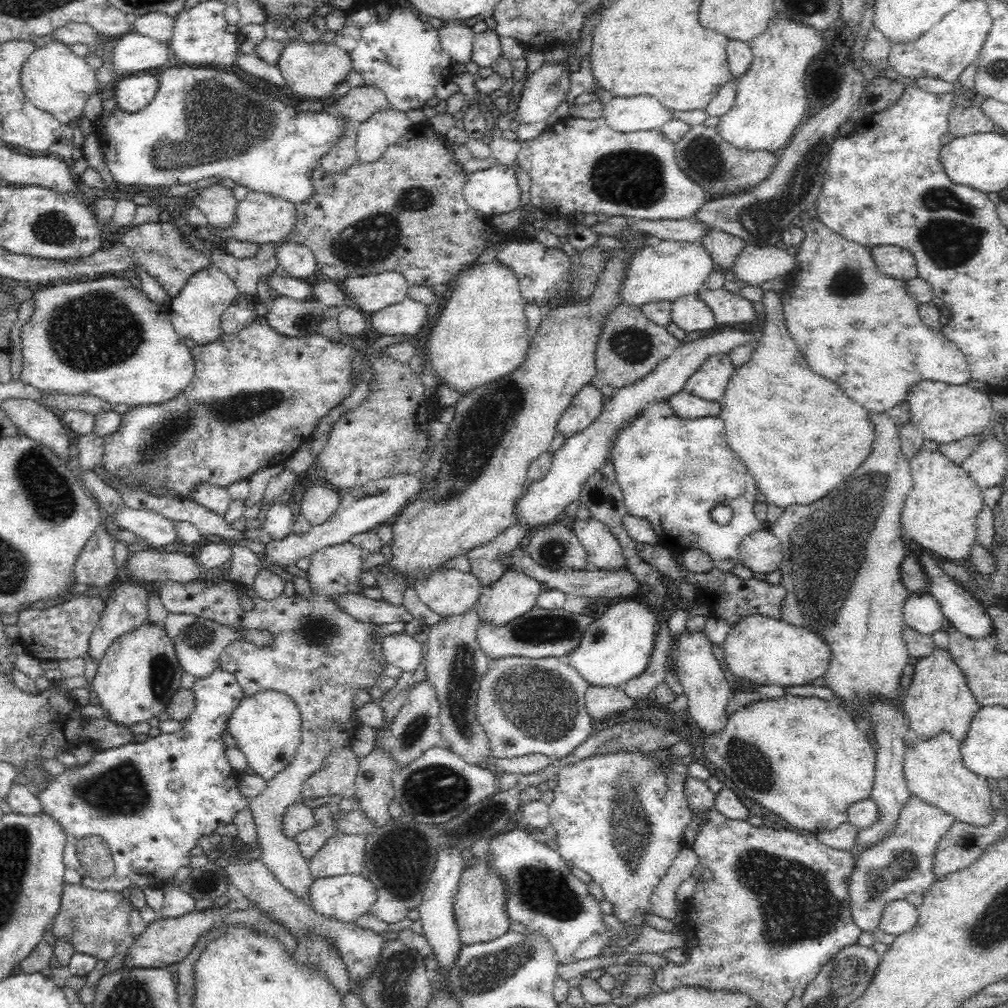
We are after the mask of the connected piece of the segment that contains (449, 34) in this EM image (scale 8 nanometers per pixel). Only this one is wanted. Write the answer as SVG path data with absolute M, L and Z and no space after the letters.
M442 21L441 26L436 29L442 48L448 52L455 64L466 64L471 61L472 43L475 37L472 26L461 21Z

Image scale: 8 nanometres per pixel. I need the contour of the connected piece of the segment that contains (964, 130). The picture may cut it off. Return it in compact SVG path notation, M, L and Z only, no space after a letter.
M973 106L970 108L954 107L948 118L947 132L954 138L964 137L968 134L1002 134L979 108Z

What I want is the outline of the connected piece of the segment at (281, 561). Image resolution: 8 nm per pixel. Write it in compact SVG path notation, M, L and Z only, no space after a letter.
M401 474L390 478L381 478L367 482L364 486L354 487L343 494L336 512L322 524L316 524L304 534L288 533L282 540L270 539L266 542L264 554L257 555L265 568L260 568L258 574L269 566L284 569L296 565L306 557L316 554L316 551L348 542L354 535L374 529L392 519L408 504L410 498L416 496L424 488L424 479L420 475Z

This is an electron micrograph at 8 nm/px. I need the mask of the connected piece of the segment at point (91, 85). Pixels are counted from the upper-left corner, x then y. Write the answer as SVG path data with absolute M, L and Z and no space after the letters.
M52 41L45 47L36 48L26 59L20 76L24 95L34 107L53 115L61 124L71 124L83 116L88 100L97 90L95 70L85 58L72 53L67 45Z

